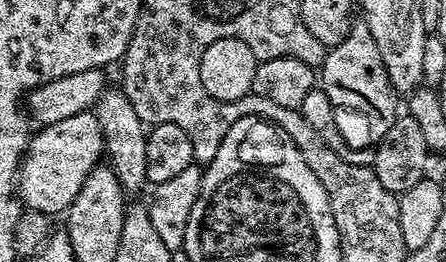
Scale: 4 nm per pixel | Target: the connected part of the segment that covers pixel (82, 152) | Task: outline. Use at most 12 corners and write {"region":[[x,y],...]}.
{"region":[[95,111],[45,124],[18,169],[24,208],[63,213],[105,155]]}

